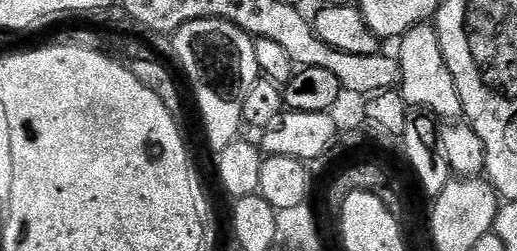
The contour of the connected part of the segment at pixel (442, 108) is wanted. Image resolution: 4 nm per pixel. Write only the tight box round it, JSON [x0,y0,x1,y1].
[396,24,463,119]

